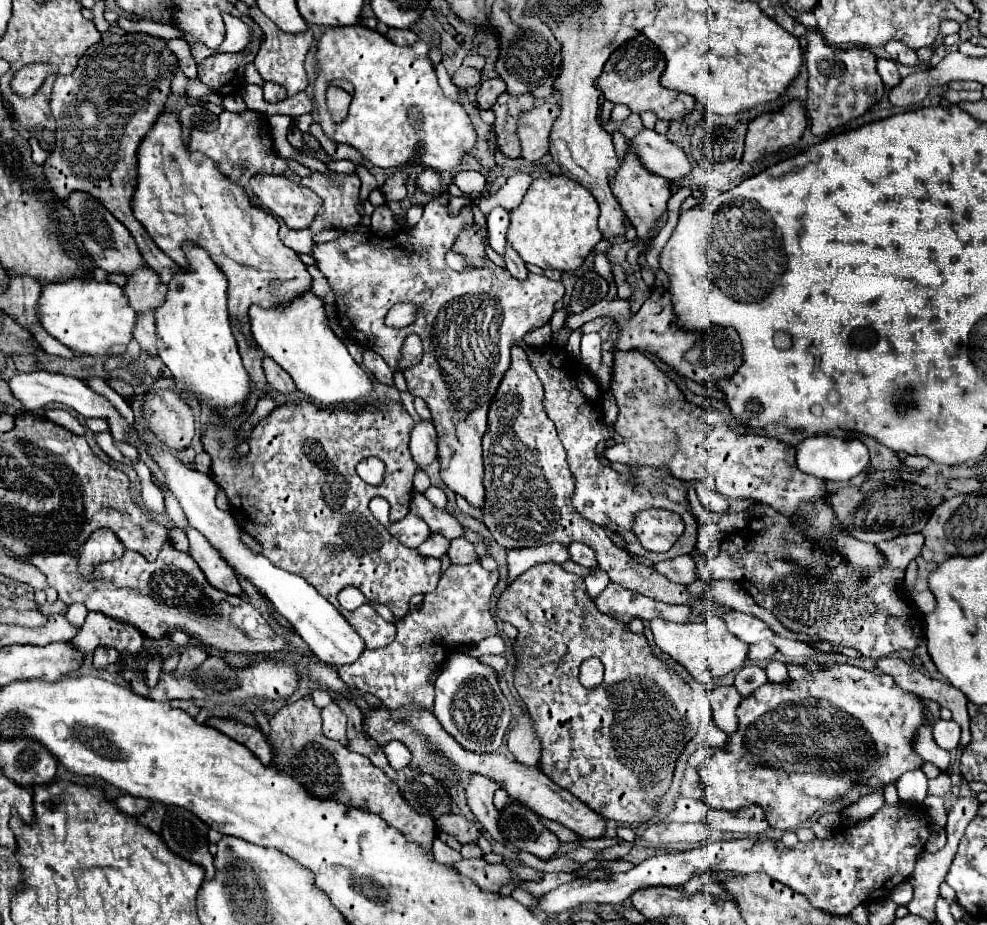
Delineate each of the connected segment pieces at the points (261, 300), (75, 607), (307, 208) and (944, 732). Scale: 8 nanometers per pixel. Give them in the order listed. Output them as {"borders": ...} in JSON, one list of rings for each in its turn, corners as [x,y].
{"borders":[[[[161,113],[161,119],[157,119],[157,123],[153,125],[153,131],[149,131],[145,139],[141,139],[141,147],[137,149],[137,163],[137,187],[131,199],[135,219],[143,223],[145,231],[151,235],[155,245],[181,267],[187,267],[185,253],[181,249],[185,241],[197,243],[209,251],[211,259],[229,281],[229,315],[241,323],[241,331],[245,335],[251,333],[247,311],[253,303],[261,307],[289,303],[293,297],[311,287],[311,275],[307,273],[307,267],[301,263],[293,249],[281,243],[277,219],[265,213],[261,207],[257,207],[251,201],[251,197],[243,191],[243,187],[235,185],[225,173],[221,173],[221,169],[207,155],[199,151],[189,151],[183,145],[177,113]]],[[[73,603],[67,611],[67,619],[71,619],[73,625],[81,625],[85,621],[87,613],[89,613],[89,609],[83,603]]],[[[257,173],[251,177],[251,189],[255,197],[259,197],[259,203],[281,217],[291,229],[307,227],[322,205],[315,191],[283,175]]],[[[939,719],[933,725],[933,739],[941,749],[947,749],[947,751],[957,749],[959,735],[961,735],[961,729],[959,729],[959,725],[955,721]]]]}

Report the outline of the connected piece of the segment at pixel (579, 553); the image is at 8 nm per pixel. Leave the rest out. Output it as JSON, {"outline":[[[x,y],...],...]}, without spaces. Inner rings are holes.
{"outline":[[[569,543],[567,551],[569,551],[569,559],[575,561],[575,563],[579,563],[581,567],[597,567],[595,553],[585,543]]]}

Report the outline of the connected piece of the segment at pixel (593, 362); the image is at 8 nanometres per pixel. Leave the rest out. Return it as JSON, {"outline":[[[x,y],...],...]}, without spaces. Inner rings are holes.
{"outline":[[[587,333],[581,339],[581,361],[589,371],[597,371],[601,363],[601,337],[599,333]]]}

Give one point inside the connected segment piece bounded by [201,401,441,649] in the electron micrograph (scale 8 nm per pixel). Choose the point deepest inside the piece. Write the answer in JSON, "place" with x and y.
{"place":[301,492]}

